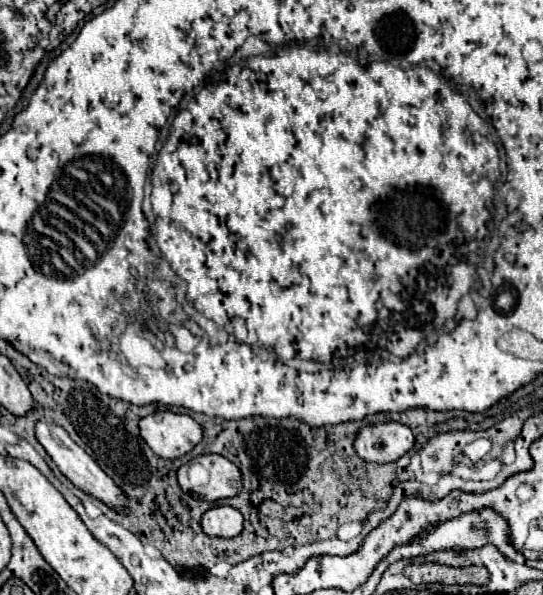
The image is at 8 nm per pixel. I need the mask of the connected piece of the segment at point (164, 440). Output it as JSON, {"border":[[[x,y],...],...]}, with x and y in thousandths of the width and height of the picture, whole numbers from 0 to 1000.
{"border":[[[287,691],[258,704],[258,731],[302,771],[328,771],[372,741],[372,718],[346,697]]]}

